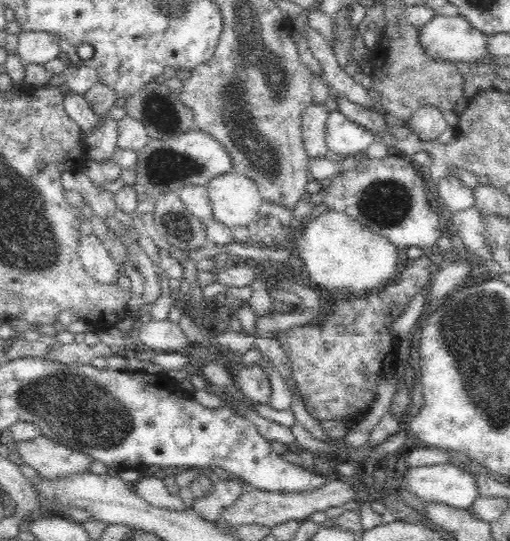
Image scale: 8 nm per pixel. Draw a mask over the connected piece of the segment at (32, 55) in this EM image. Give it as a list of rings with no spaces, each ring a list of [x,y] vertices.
[[[20,32],[17,54],[26,65],[46,65],[59,59],[60,45],[46,32]]]

